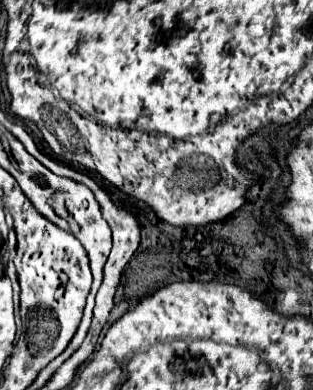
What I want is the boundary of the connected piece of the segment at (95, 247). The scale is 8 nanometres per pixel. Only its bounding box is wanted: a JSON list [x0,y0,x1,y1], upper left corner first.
[19,146,111,286]

